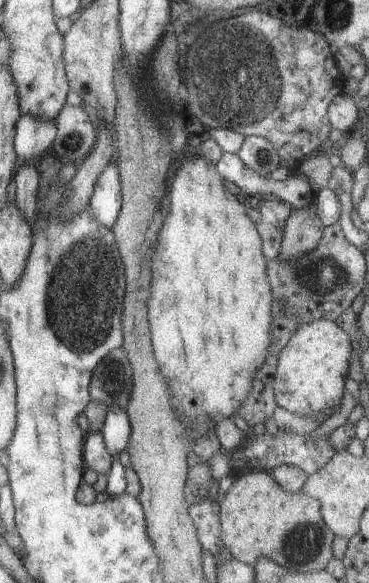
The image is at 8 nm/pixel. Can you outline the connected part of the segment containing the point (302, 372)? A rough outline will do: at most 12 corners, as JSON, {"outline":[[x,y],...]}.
{"outline":[[334,320],[300,324],[280,351],[276,404],[336,412],[353,355]]}

